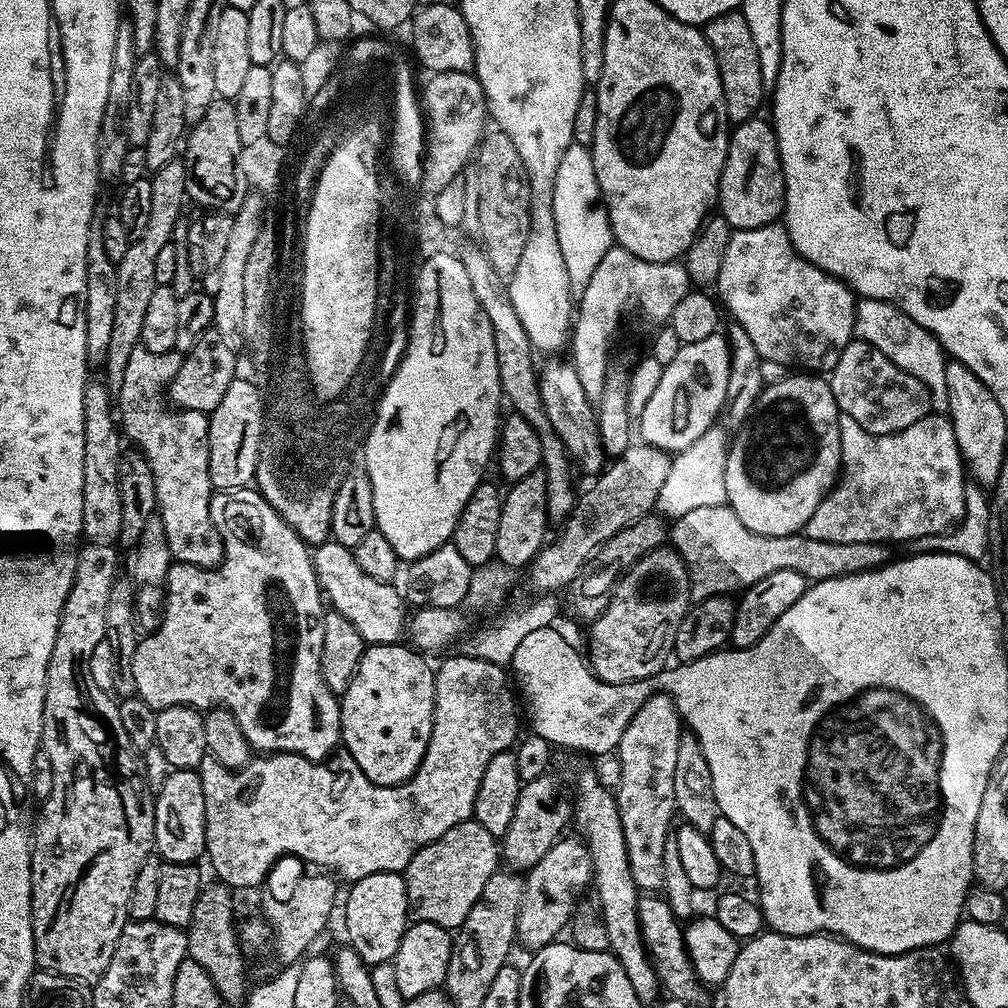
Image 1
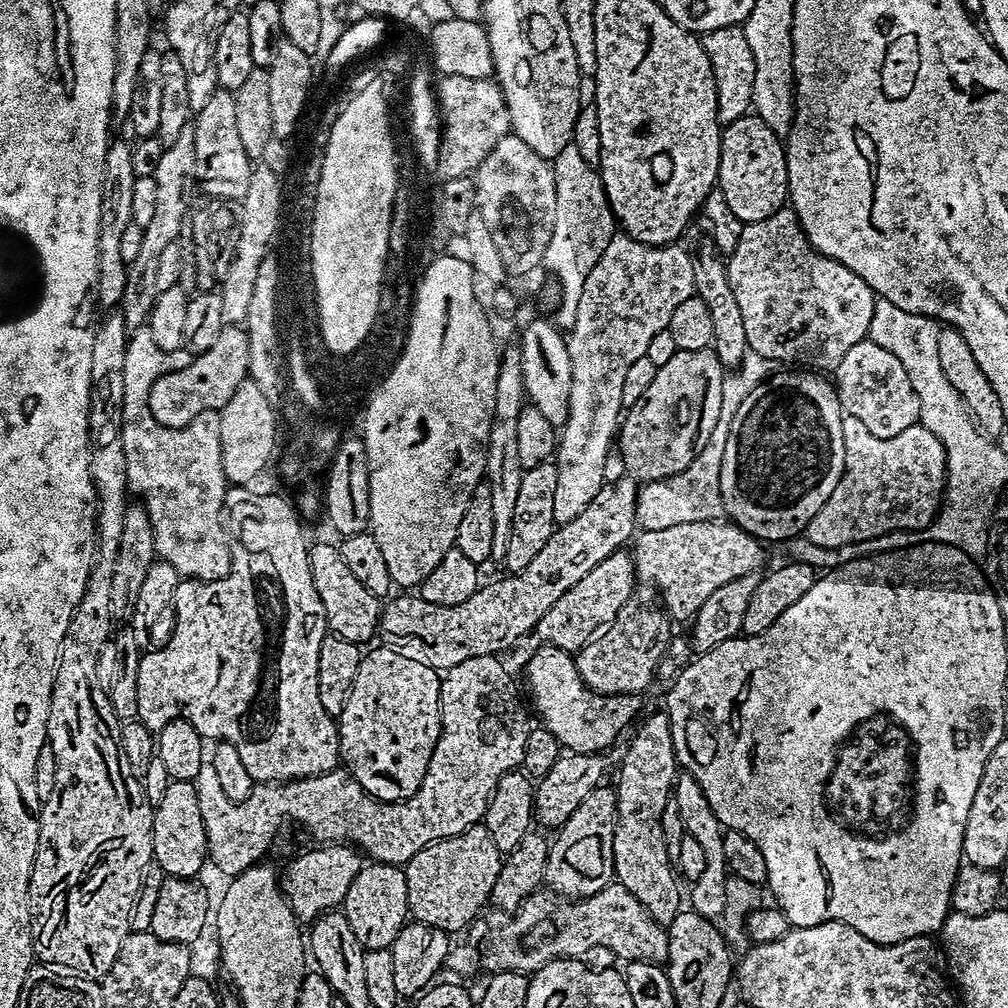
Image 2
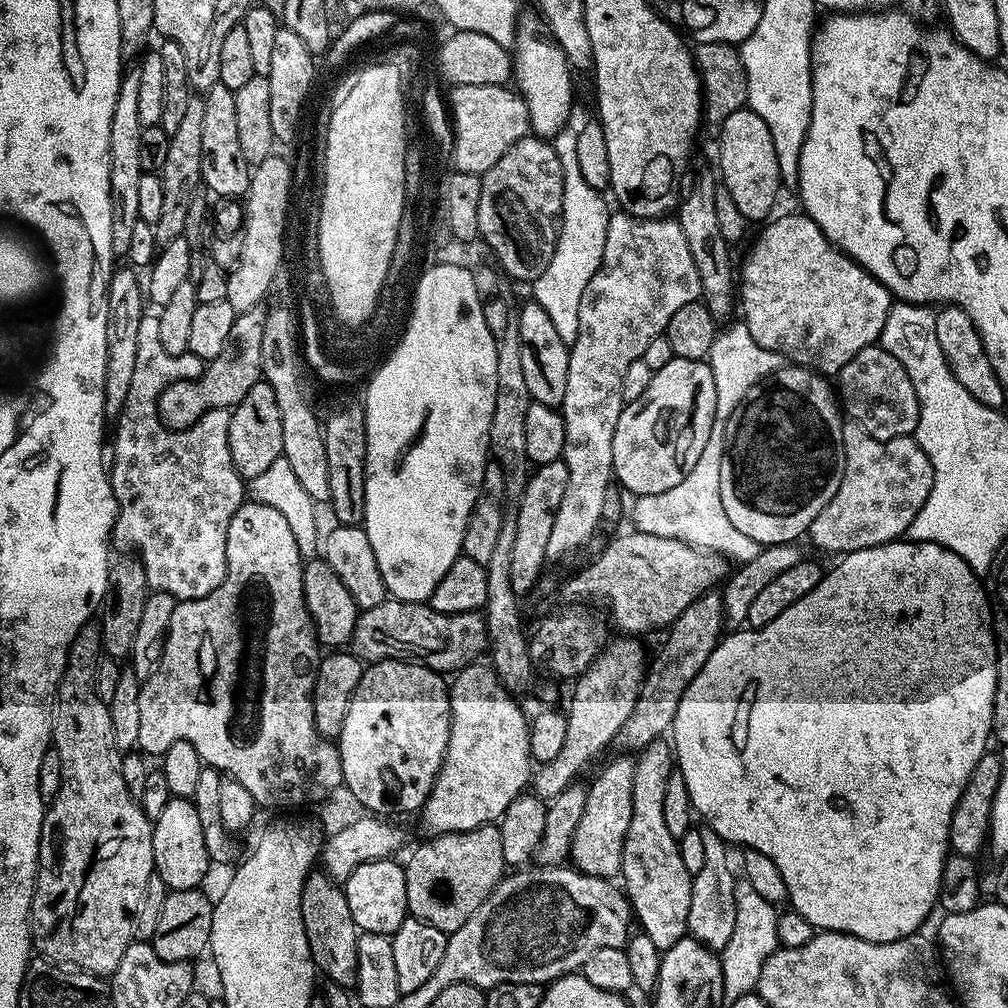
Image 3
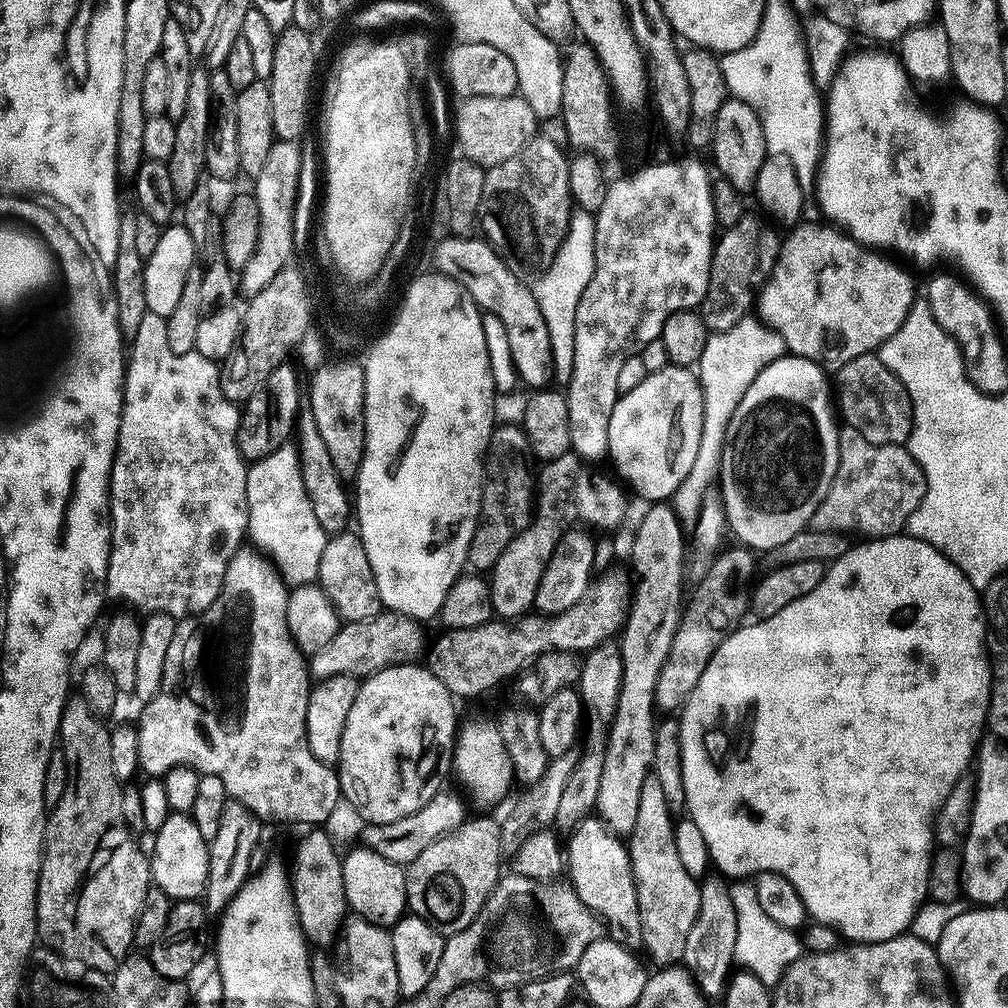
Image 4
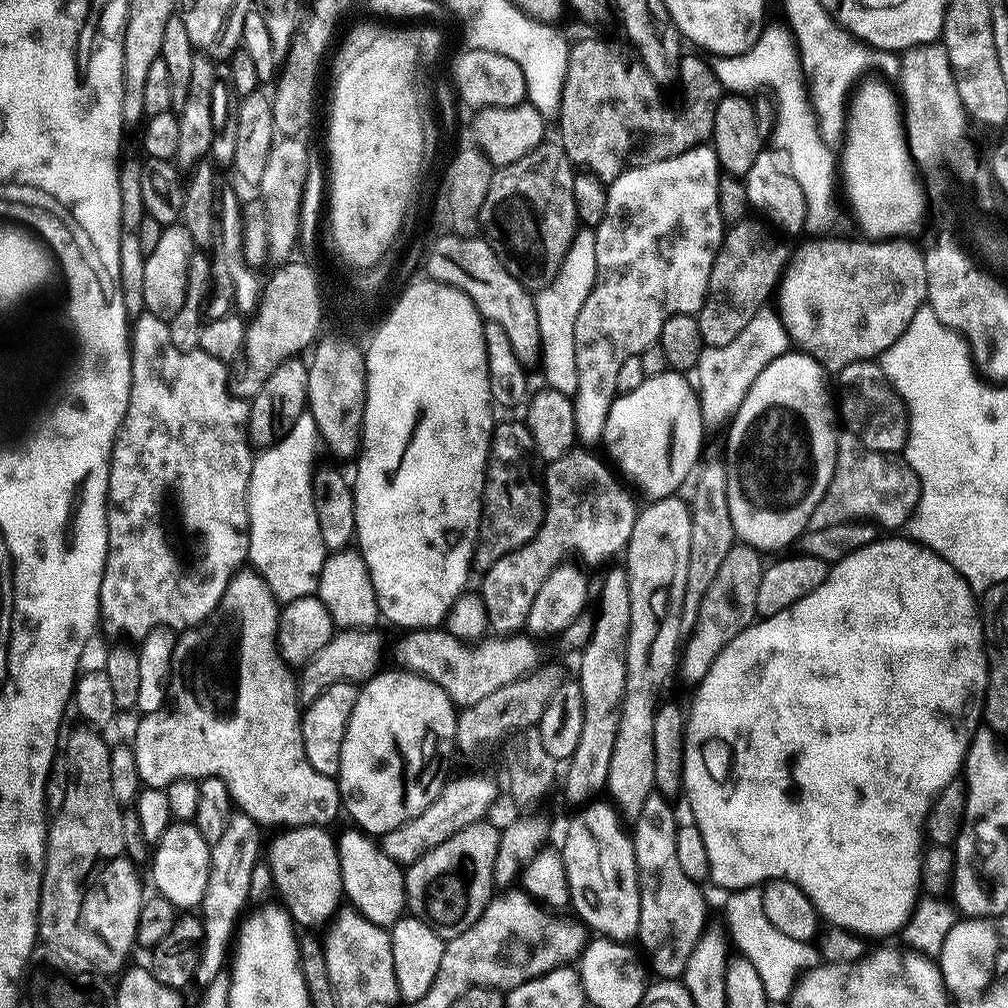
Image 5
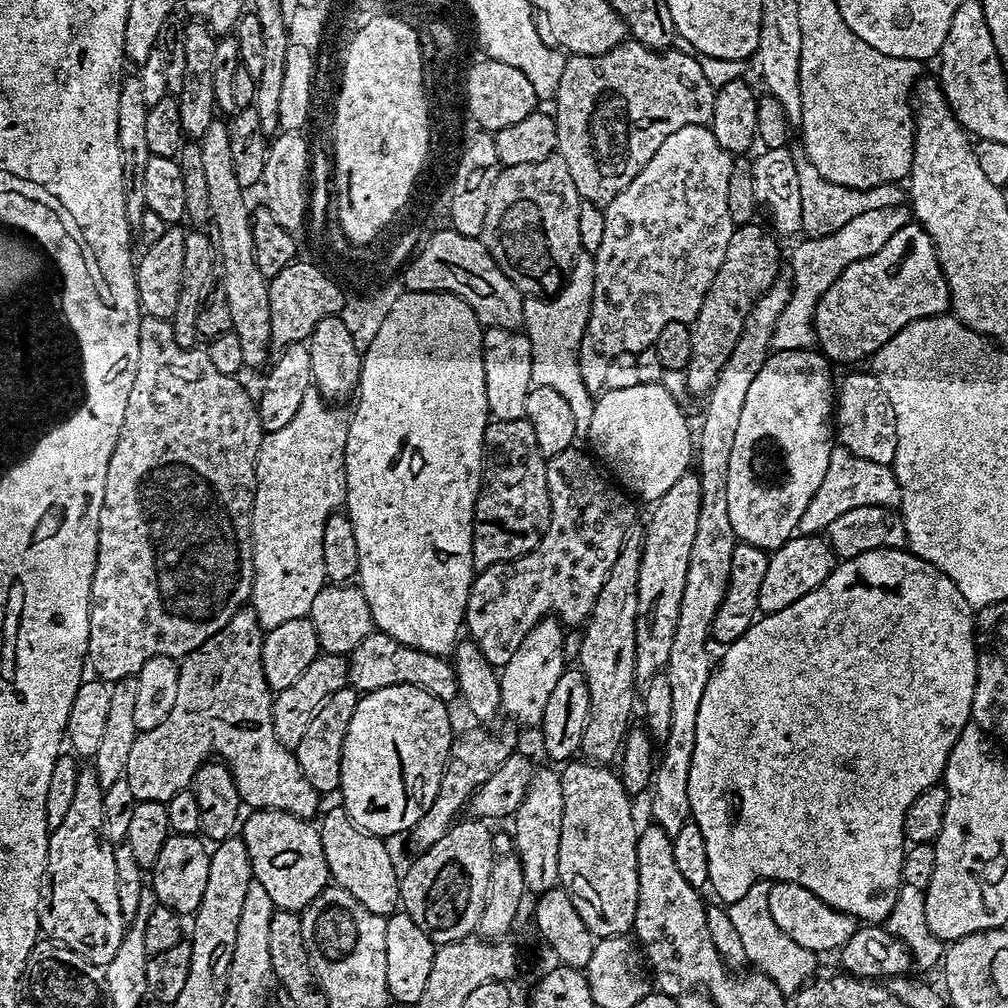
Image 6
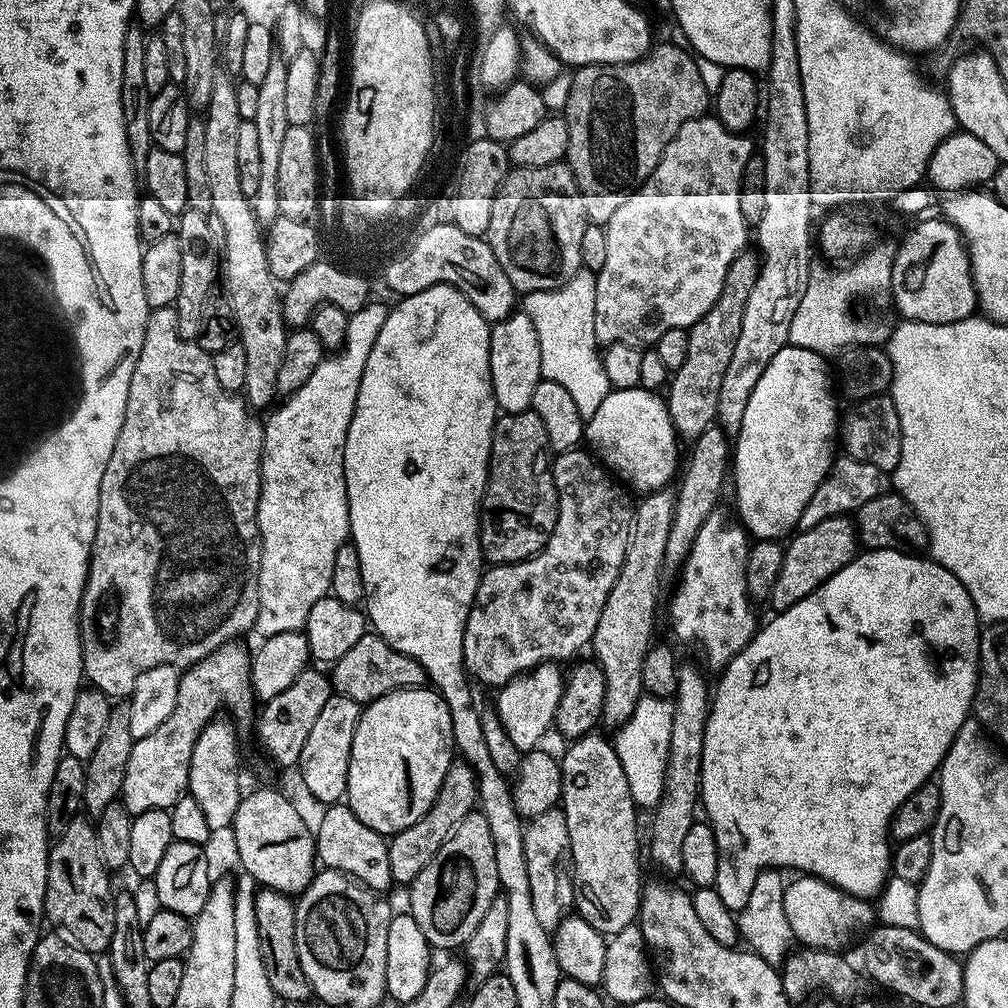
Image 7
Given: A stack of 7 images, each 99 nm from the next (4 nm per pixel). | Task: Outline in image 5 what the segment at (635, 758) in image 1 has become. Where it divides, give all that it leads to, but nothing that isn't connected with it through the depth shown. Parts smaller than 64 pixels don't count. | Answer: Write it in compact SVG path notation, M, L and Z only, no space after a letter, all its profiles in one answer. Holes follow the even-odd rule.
M659 794L646 798L646 806L631 825L630 835L634 858L640 879L640 930L638 941L644 947L655 974L661 980L683 977L686 964L704 935L709 905L704 902L704 892L697 881L686 878L678 863L678 819L672 813L667 799Z

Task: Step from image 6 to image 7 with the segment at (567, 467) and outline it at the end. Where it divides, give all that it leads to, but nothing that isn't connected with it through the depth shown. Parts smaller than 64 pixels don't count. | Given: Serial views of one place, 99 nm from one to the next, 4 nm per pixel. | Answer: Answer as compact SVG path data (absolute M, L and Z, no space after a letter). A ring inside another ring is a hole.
M580 451L559 453L551 461L552 481L558 498L558 522L546 546L528 560L489 567L480 577L464 631L464 670L477 685L489 684L492 690L499 690L515 676L523 676L539 664L571 661L591 645L598 618L602 618L602 606L606 606L608 591L614 586L624 561L634 500L591 451Z

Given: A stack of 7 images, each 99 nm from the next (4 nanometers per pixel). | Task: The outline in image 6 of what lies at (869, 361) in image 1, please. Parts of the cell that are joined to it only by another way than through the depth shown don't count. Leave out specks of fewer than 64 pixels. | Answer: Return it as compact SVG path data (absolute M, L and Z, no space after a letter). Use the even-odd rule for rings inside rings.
M852 370L844 381L839 381L834 396L834 436L839 447L850 450L866 462L878 462L889 466L894 462L898 446L896 415L890 406L890 398L882 390L878 378L871 371Z

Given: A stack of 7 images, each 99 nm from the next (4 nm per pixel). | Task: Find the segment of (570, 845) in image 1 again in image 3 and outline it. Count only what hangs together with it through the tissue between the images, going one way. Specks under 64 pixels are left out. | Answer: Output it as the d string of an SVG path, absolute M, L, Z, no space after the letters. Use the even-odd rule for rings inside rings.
M616 754L612 761L587 785L586 810L572 839L571 863L587 876L616 878L620 876L622 850L626 830L630 830L630 814L634 800L635 759L628 754Z

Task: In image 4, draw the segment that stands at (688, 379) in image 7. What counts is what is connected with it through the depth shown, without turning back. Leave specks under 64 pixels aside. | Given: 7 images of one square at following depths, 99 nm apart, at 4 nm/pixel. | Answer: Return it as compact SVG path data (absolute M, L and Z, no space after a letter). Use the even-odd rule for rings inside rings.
M746 214L738 218L738 222L723 229L715 241L710 262L710 282L704 301L698 309L709 333L728 330L730 326L734 326L734 322L749 315L753 311L760 285L772 272L774 262L780 253L782 236L763 220L763 215L760 216Z

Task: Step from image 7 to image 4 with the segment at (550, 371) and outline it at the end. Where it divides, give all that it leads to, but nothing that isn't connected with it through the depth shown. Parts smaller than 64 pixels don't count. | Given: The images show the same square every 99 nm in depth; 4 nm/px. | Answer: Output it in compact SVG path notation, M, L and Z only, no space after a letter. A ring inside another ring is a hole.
M583 210L573 211L569 215L568 229L554 262L541 276L535 277L534 280L536 301L542 310L542 318L546 318L546 330L550 330L554 376L560 382L566 382L572 376L574 322L578 314L578 302L582 298L582 290L586 290L586 286L590 286L590 278L594 274L594 266L596 265L594 258L595 233L595 215Z

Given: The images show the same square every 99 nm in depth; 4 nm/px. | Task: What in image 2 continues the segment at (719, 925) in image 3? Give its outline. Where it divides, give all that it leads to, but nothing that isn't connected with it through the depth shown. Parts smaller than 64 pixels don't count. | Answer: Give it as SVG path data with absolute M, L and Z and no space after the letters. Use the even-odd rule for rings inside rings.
M681 771L676 777L674 785L674 799L678 802L678 814L682 814L682 822L687 835L690 835L702 845L706 854L706 867L702 870L702 878L698 878L691 885L692 904L691 911L697 916L705 916L710 921L723 917L726 906L726 886L730 871L726 862L725 851L723 850L723 836L726 831L720 823L718 814L710 810L710 802L706 802L706 794L702 792L702 786L689 772Z

